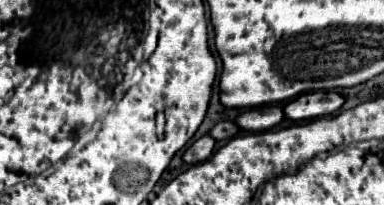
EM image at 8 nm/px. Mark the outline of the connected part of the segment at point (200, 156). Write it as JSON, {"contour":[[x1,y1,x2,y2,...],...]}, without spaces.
{"contour":[[205,135,205,137,193,141,191,147,185,149,185,153,183,153,183,161,189,163,189,165,201,163,201,161,205,161,205,159,211,157,213,147,215,147,215,141,213,141,209,135]]}

